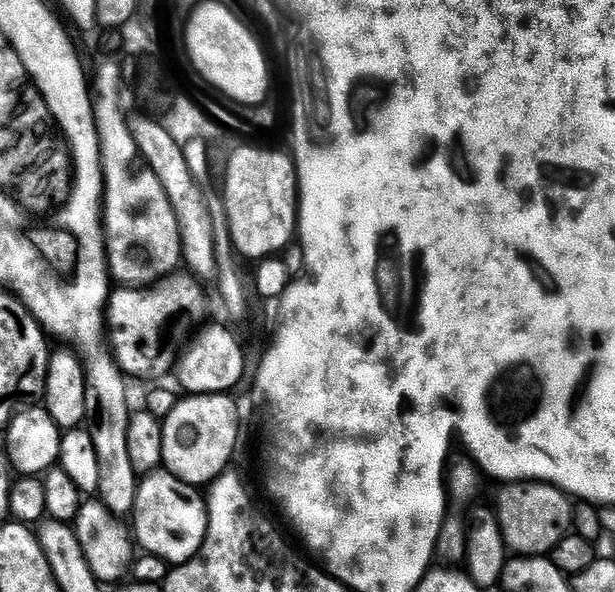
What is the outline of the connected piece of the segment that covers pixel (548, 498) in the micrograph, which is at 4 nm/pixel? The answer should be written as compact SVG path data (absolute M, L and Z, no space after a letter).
M520 481L517 483L506 483L501 486L498 498L492 502L494 516L498 519L498 526L502 532L502 538L507 550L519 557L544 557L571 532L574 521L574 509L571 498L555 485L548 485L541 481Z

